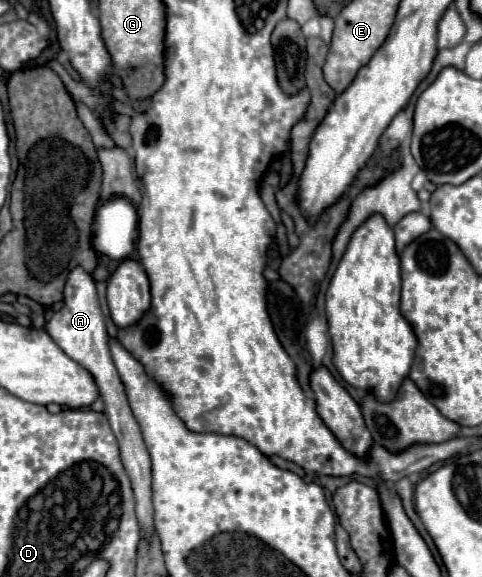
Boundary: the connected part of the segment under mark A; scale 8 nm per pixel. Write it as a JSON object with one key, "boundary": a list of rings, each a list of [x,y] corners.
{"boundary":[[[77,265],[69,273],[65,289],[63,289],[63,307],[59,311],[55,311],[53,317],[49,319],[47,331],[53,337],[53,341],[71,359],[75,359],[81,367],[85,367],[95,377],[95,381],[99,385],[101,399],[105,403],[105,415],[109,417],[111,429],[113,429],[113,433],[119,441],[121,459],[123,459],[123,465],[125,465],[125,469],[131,477],[131,483],[133,483],[133,493],[135,493],[135,501],[137,501],[137,519],[139,519],[139,525],[141,525],[143,533],[149,537],[153,533],[151,459],[149,459],[145,441],[141,437],[141,429],[139,429],[137,421],[133,419],[125,387],[121,383],[121,377],[119,377],[119,373],[115,369],[115,363],[111,359],[111,353],[109,353],[109,335],[107,335],[107,327],[105,327],[105,315],[103,315],[101,305],[99,305],[95,281],[93,281],[91,273],[87,273],[81,265]]]}

